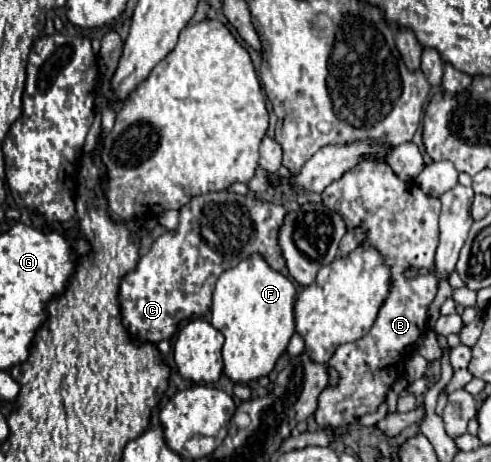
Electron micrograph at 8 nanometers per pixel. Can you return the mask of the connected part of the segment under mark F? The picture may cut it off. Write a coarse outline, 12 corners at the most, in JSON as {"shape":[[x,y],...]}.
{"shape":[[262,254],[218,278],[210,322],[232,382],[272,372],[294,282]]}

